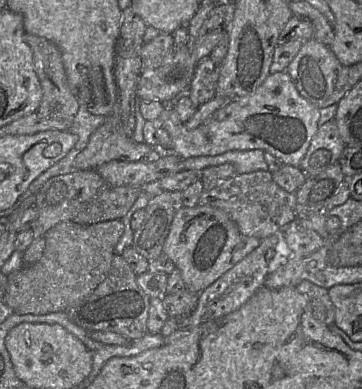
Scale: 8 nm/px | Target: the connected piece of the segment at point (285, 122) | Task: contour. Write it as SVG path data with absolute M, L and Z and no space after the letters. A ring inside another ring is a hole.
M283 71L270 73L252 94L230 101L193 130L188 130L178 119L172 104L166 104L157 123L168 132L171 138L172 152L181 159L194 156L216 156L232 150L258 149L272 154L284 165L299 167L312 138L317 133L319 118L320 109L299 94L292 78L286 71Z

